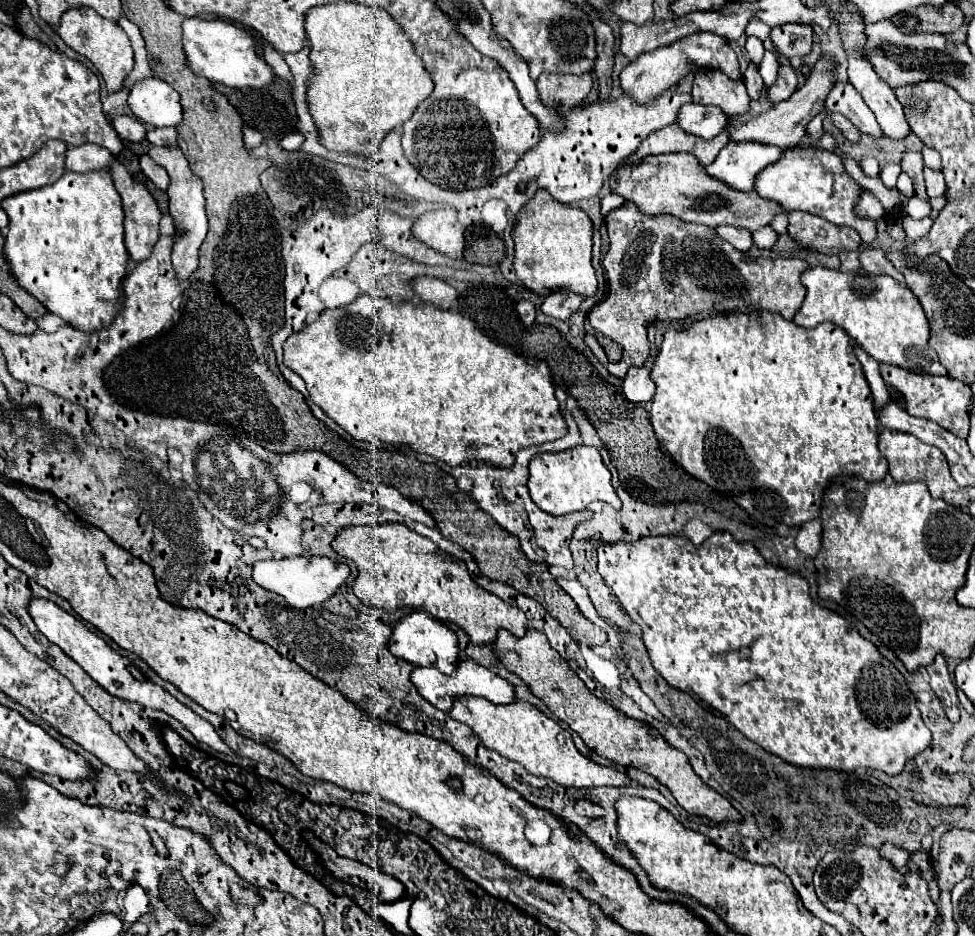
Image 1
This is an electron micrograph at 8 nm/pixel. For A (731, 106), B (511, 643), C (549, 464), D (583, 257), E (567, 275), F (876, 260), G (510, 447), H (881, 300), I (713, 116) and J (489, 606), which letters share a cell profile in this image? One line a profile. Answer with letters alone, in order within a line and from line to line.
A
B
C
D E
F
G
H
I
J

